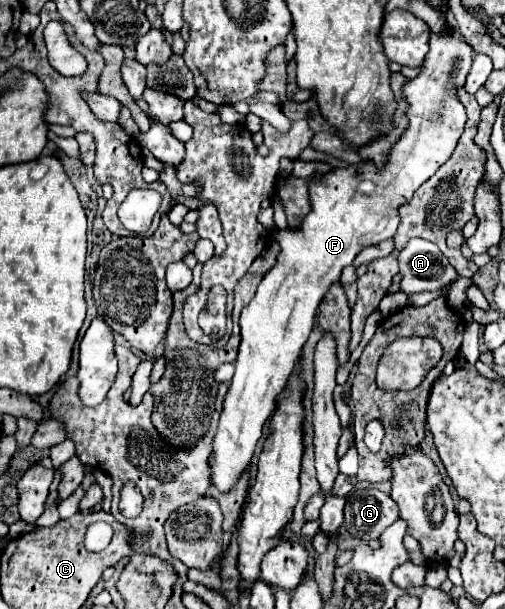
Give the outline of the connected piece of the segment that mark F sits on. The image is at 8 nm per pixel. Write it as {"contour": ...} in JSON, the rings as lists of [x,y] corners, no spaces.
{"contour":[[[448,25],[446,31],[442,33],[432,33],[430,51],[420,67],[420,73],[402,85],[402,97],[408,103],[408,109],[406,109],[408,127],[388,151],[384,167],[378,167],[374,159],[368,159],[366,163],[334,167],[326,173],[314,173],[312,179],[308,181],[310,213],[304,217],[302,225],[286,227],[274,233],[274,239],[280,245],[280,253],[276,257],[276,265],[266,273],[266,277],[258,285],[258,291],[252,303],[242,309],[242,315],[240,315],[242,341],[240,341],[238,359],[236,359],[236,373],[224,397],[224,409],[222,409],[218,433],[214,439],[214,451],[212,451],[214,463],[212,463],[210,481],[220,491],[228,491],[238,481],[240,473],[248,467],[254,455],[256,443],[262,435],[262,427],[268,421],[268,417],[274,413],[276,397],[284,389],[292,369],[296,367],[296,361],[300,359],[302,345],[308,341],[308,335],[314,327],[318,305],[322,303],[330,285],[340,281],[342,269],[346,265],[352,265],[354,257],[364,247],[370,247],[394,237],[400,223],[400,217],[398,217],[400,205],[404,205],[412,197],[412,193],[428,177],[432,177],[440,165],[444,165],[452,157],[456,143],[460,135],[464,133],[464,125],[466,125],[466,107],[456,97],[456,91],[464,89],[472,59],[474,59],[474,49],[462,39],[462,35],[458,35],[458,31],[452,25]]]}

